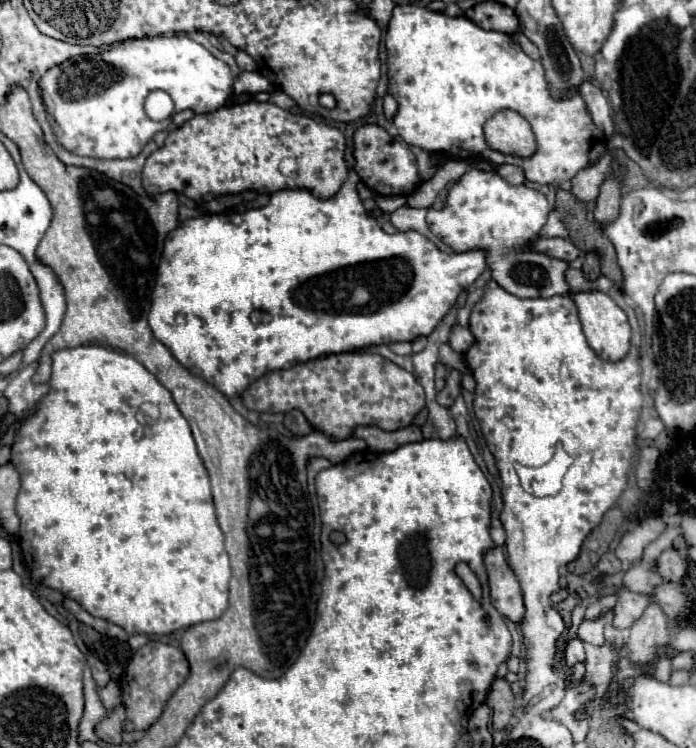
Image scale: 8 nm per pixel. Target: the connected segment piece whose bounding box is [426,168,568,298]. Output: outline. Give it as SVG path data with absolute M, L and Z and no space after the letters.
M470 168L448 192L448 200L442 210L428 208L426 222L432 234L444 240L448 246L452 246L454 252L468 252L470 248L486 248L486 252L490 252L492 278L510 294L518 298L550 298L556 294L568 294L568 284L564 280L568 264L564 260L554 260L550 256L538 256L536 252L518 252L522 244L530 244L530 240L536 240L540 236L540 228L544 226L548 212L550 212L548 200L538 190L532 190L524 184L512 186L504 178L500 178L494 170L484 172L480 168Z

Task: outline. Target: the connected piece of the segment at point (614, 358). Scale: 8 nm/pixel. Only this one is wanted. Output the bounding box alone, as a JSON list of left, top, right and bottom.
[574,292,632,362]

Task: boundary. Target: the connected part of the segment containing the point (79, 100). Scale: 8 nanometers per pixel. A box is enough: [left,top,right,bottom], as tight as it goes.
[40,34,234,158]

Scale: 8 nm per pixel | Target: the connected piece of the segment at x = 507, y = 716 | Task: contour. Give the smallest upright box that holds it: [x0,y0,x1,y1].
[486,678,514,730]

